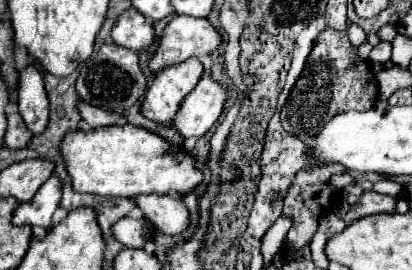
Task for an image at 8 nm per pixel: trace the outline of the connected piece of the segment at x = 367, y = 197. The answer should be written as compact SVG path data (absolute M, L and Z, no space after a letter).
M365 191L355 205L345 215L345 223L353 223L359 217L371 215L371 213L391 213L395 209L395 199L389 195L379 195L375 191Z

